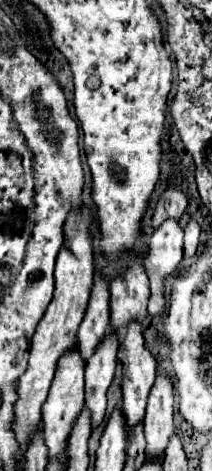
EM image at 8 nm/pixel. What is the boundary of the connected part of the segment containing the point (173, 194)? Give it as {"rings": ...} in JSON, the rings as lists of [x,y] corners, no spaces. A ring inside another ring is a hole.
{"rings":[[[168,187],[156,203],[156,209],[152,215],[152,227],[158,229],[160,223],[166,219],[180,219],[182,213],[186,211],[186,205],[188,205],[186,195],[180,189]]]}

